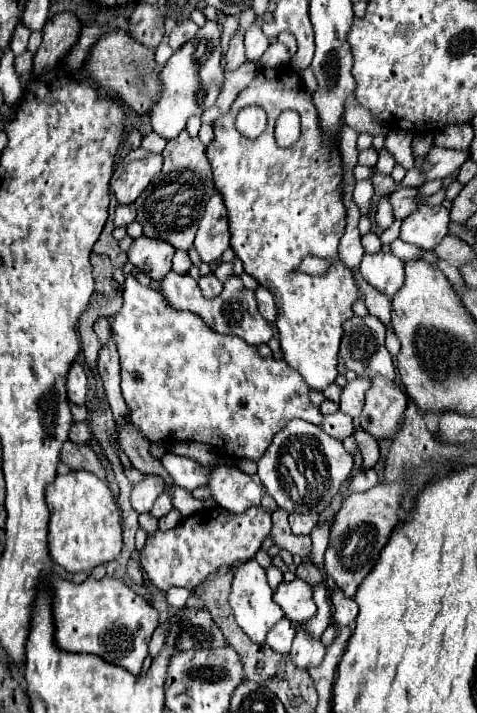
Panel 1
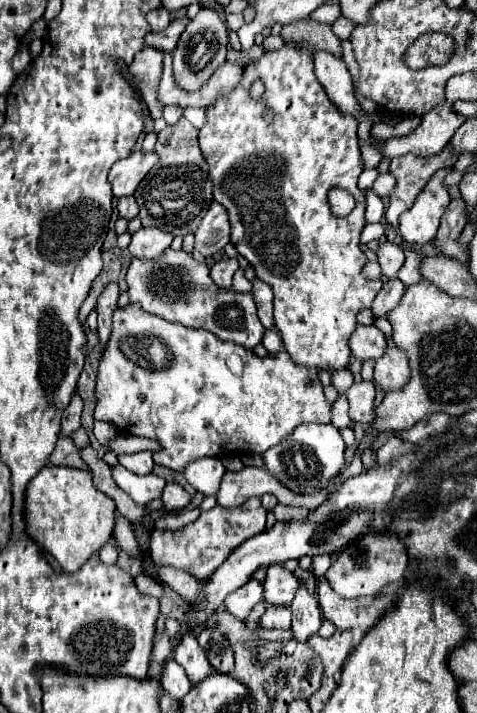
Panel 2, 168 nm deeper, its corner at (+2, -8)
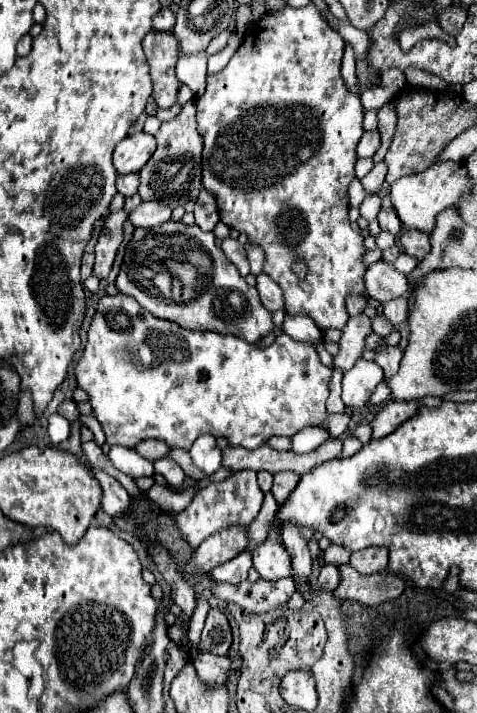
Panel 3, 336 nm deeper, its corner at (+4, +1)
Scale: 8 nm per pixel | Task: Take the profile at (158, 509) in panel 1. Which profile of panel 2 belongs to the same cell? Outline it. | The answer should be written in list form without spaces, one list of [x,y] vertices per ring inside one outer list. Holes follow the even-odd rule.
[[[167,484],[163,494],[161,494],[161,502],[163,502],[163,508],[165,510],[179,510],[179,508],[185,508],[189,504],[191,496],[177,484]]]

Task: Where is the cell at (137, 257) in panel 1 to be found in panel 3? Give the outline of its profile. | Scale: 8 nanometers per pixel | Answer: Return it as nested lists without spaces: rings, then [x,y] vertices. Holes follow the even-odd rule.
[[[157,199],[141,201],[141,205],[129,213],[129,219],[133,221],[135,227],[147,227],[147,229],[167,221],[169,217],[171,217],[171,209],[161,205]]]

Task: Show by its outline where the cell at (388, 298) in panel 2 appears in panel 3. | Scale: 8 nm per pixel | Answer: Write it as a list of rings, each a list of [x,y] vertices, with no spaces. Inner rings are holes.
[[[377,261],[367,269],[365,287],[367,287],[367,293],[381,303],[389,301],[391,297],[399,297],[403,293],[409,293],[409,285],[407,285],[405,275],[395,271],[395,267],[385,261]]]

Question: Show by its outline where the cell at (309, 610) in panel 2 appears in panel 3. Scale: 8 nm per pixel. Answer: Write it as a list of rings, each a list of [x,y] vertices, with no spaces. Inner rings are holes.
[[[285,521],[283,531],[281,531],[281,539],[283,539],[285,549],[291,555],[293,573],[299,575],[299,579],[307,581],[311,575],[311,553],[307,547],[307,541],[301,537],[301,529],[293,521]]]

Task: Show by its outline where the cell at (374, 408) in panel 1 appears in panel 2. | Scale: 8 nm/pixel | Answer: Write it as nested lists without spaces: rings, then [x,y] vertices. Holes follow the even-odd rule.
[[[389,342],[385,358],[375,362],[373,384],[377,398],[385,398],[391,390],[401,390],[409,382],[409,364],[403,350],[397,350],[393,342]]]

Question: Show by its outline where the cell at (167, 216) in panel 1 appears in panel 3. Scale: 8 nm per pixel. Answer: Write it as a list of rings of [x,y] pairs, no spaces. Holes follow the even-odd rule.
[[[187,101],[181,109],[181,113],[161,123],[159,131],[155,133],[157,139],[157,151],[147,161],[147,165],[139,171],[139,195],[143,199],[147,197],[159,197],[167,207],[175,209],[177,205],[185,205],[187,199],[195,199],[197,193],[203,189],[201,185],[201,135],[195,127],[195,103]]]

